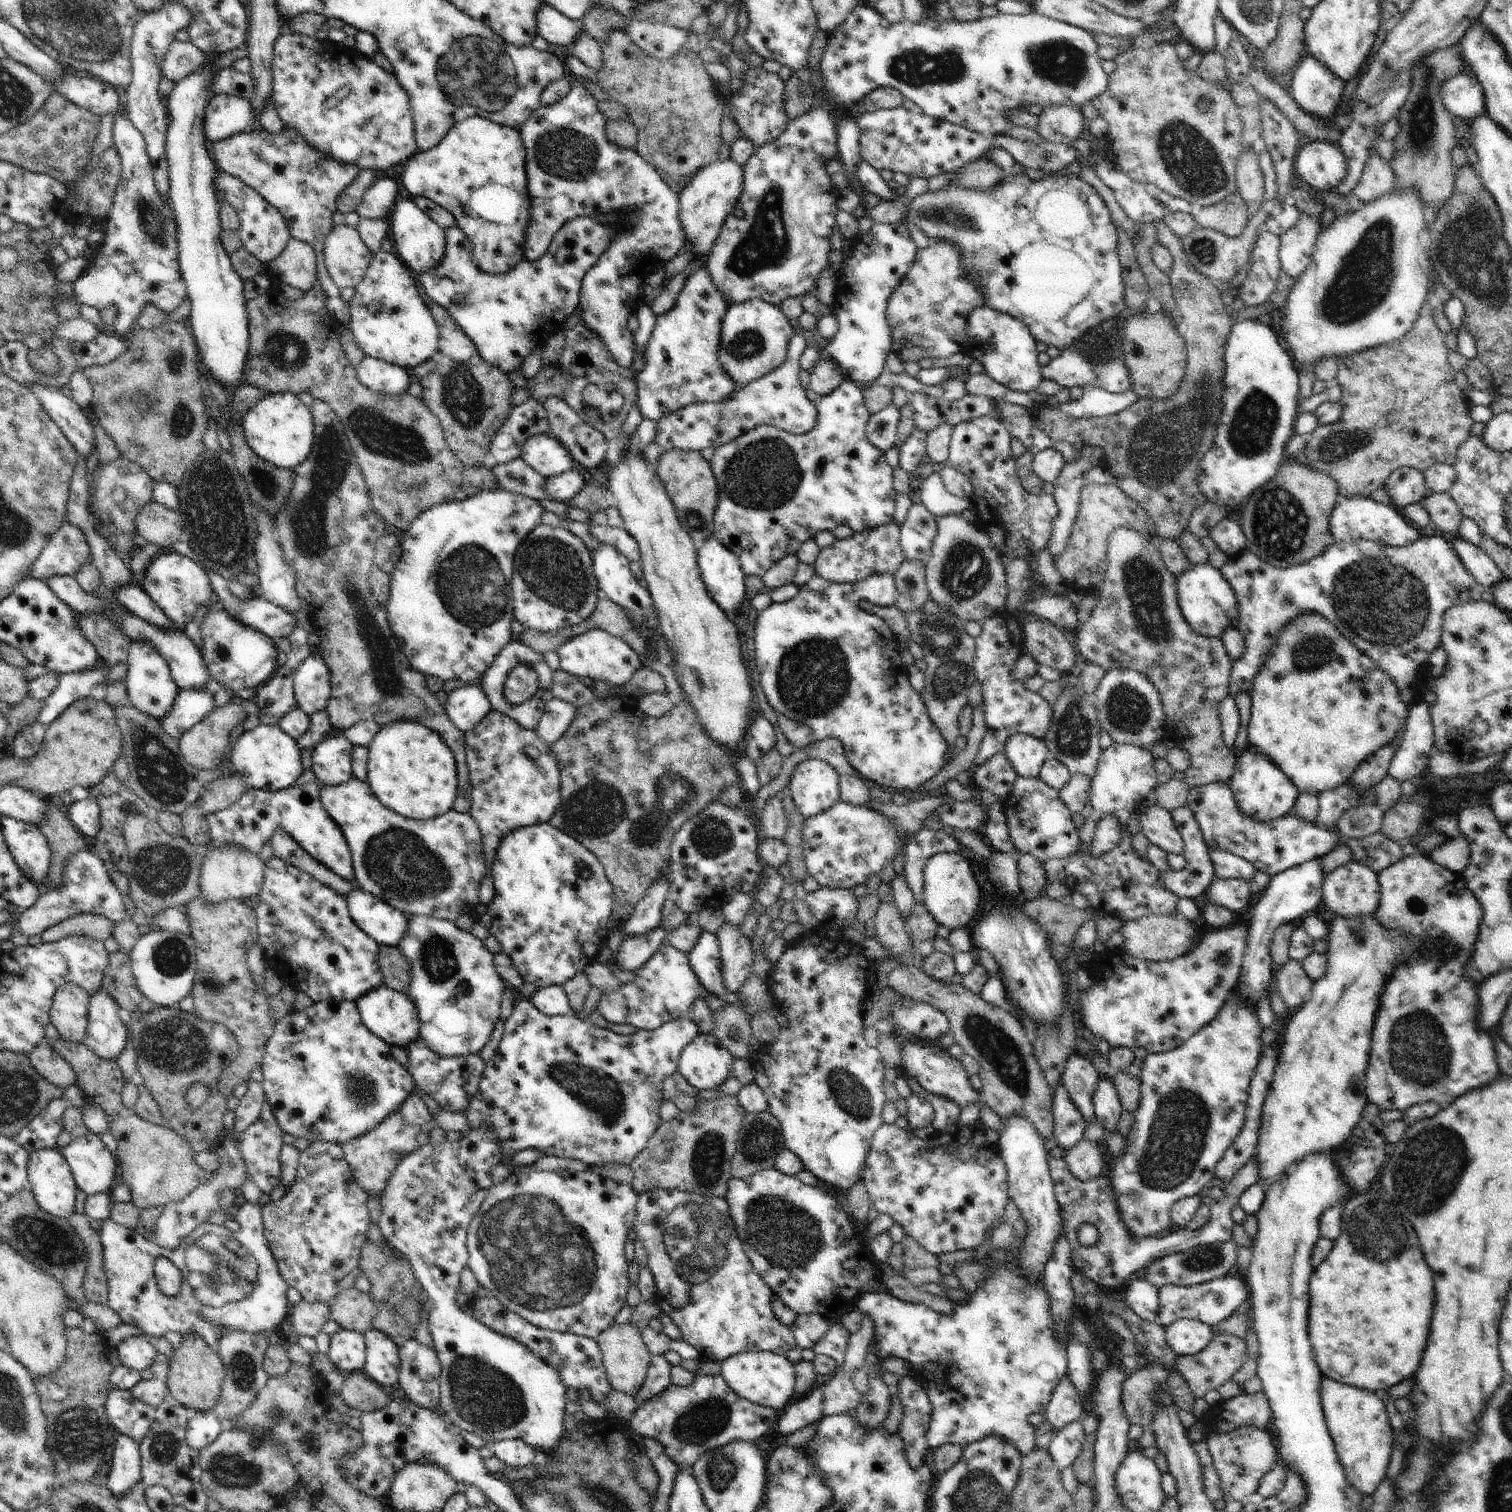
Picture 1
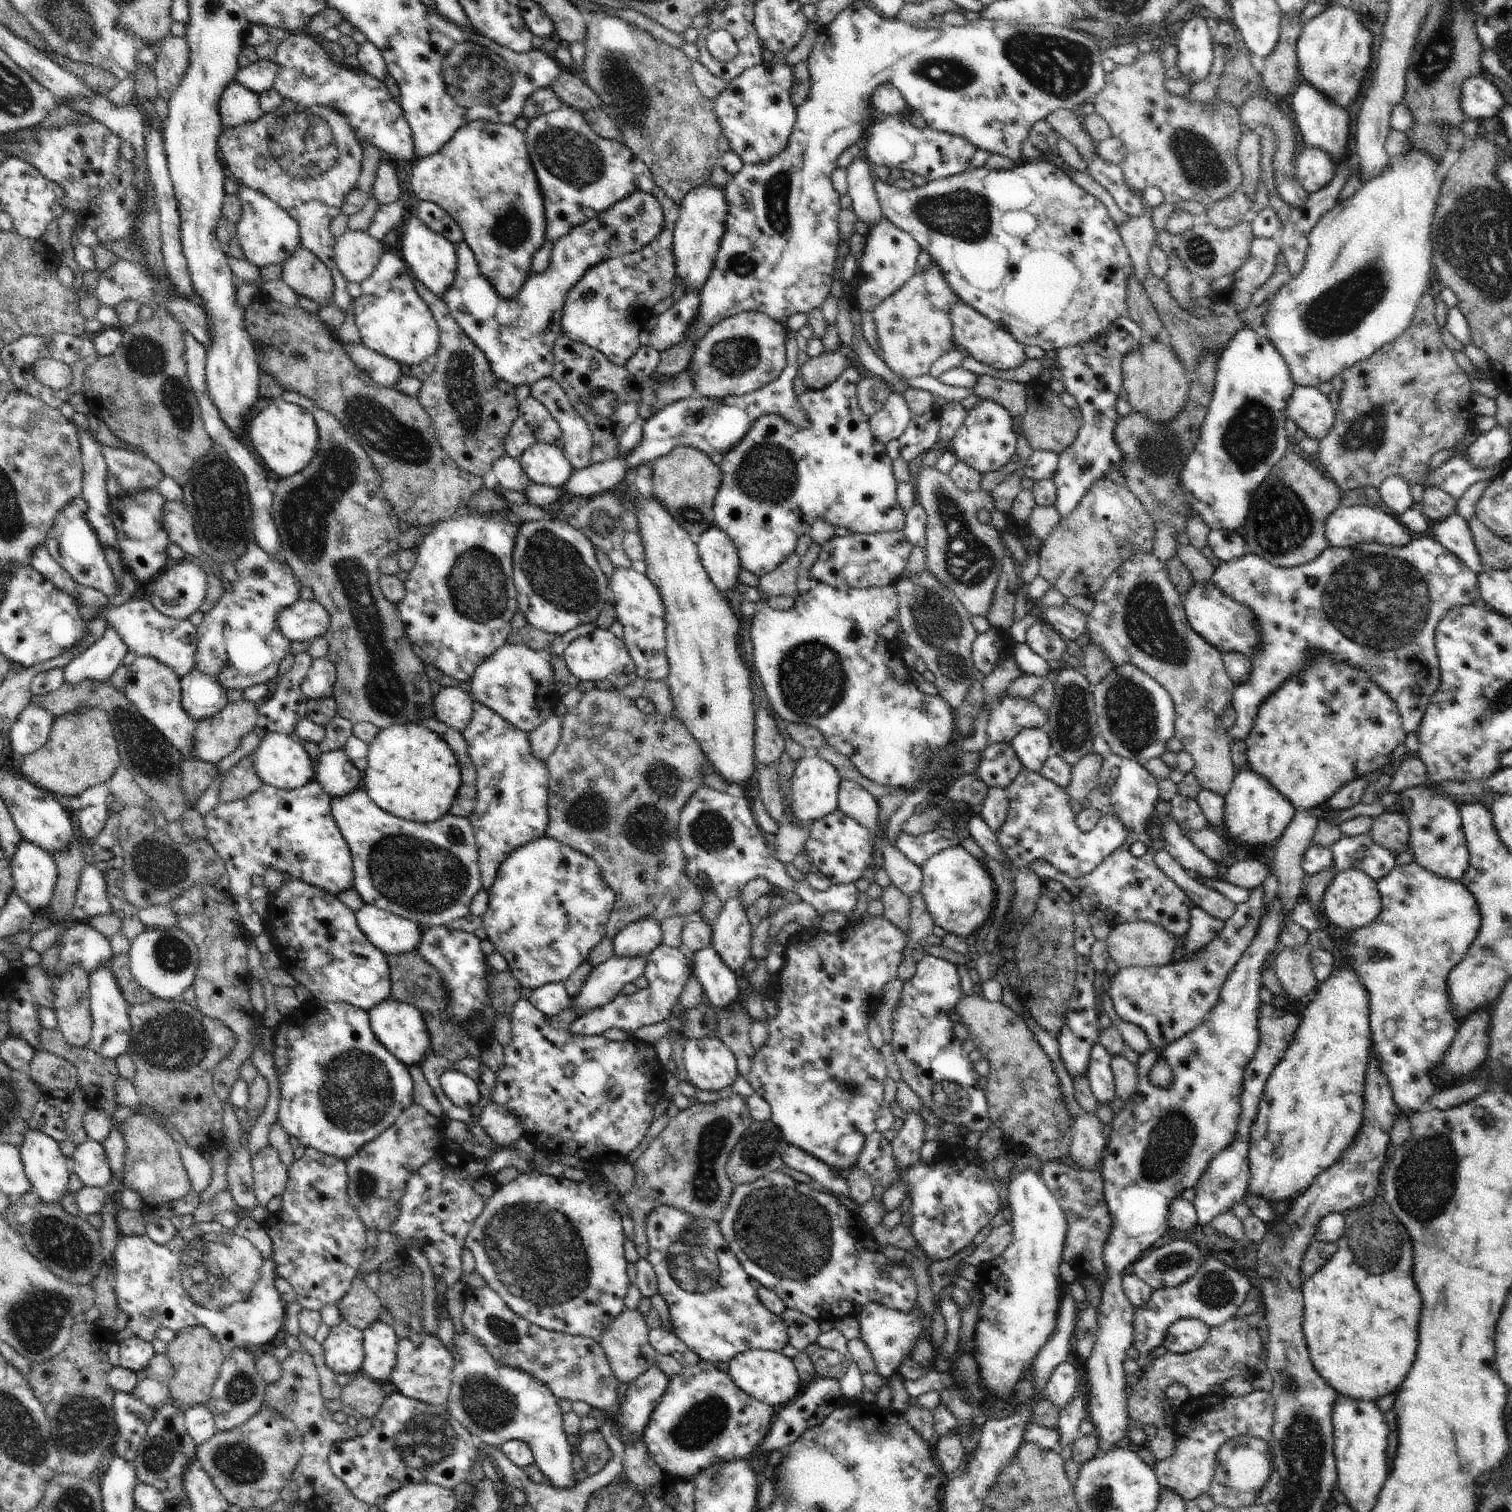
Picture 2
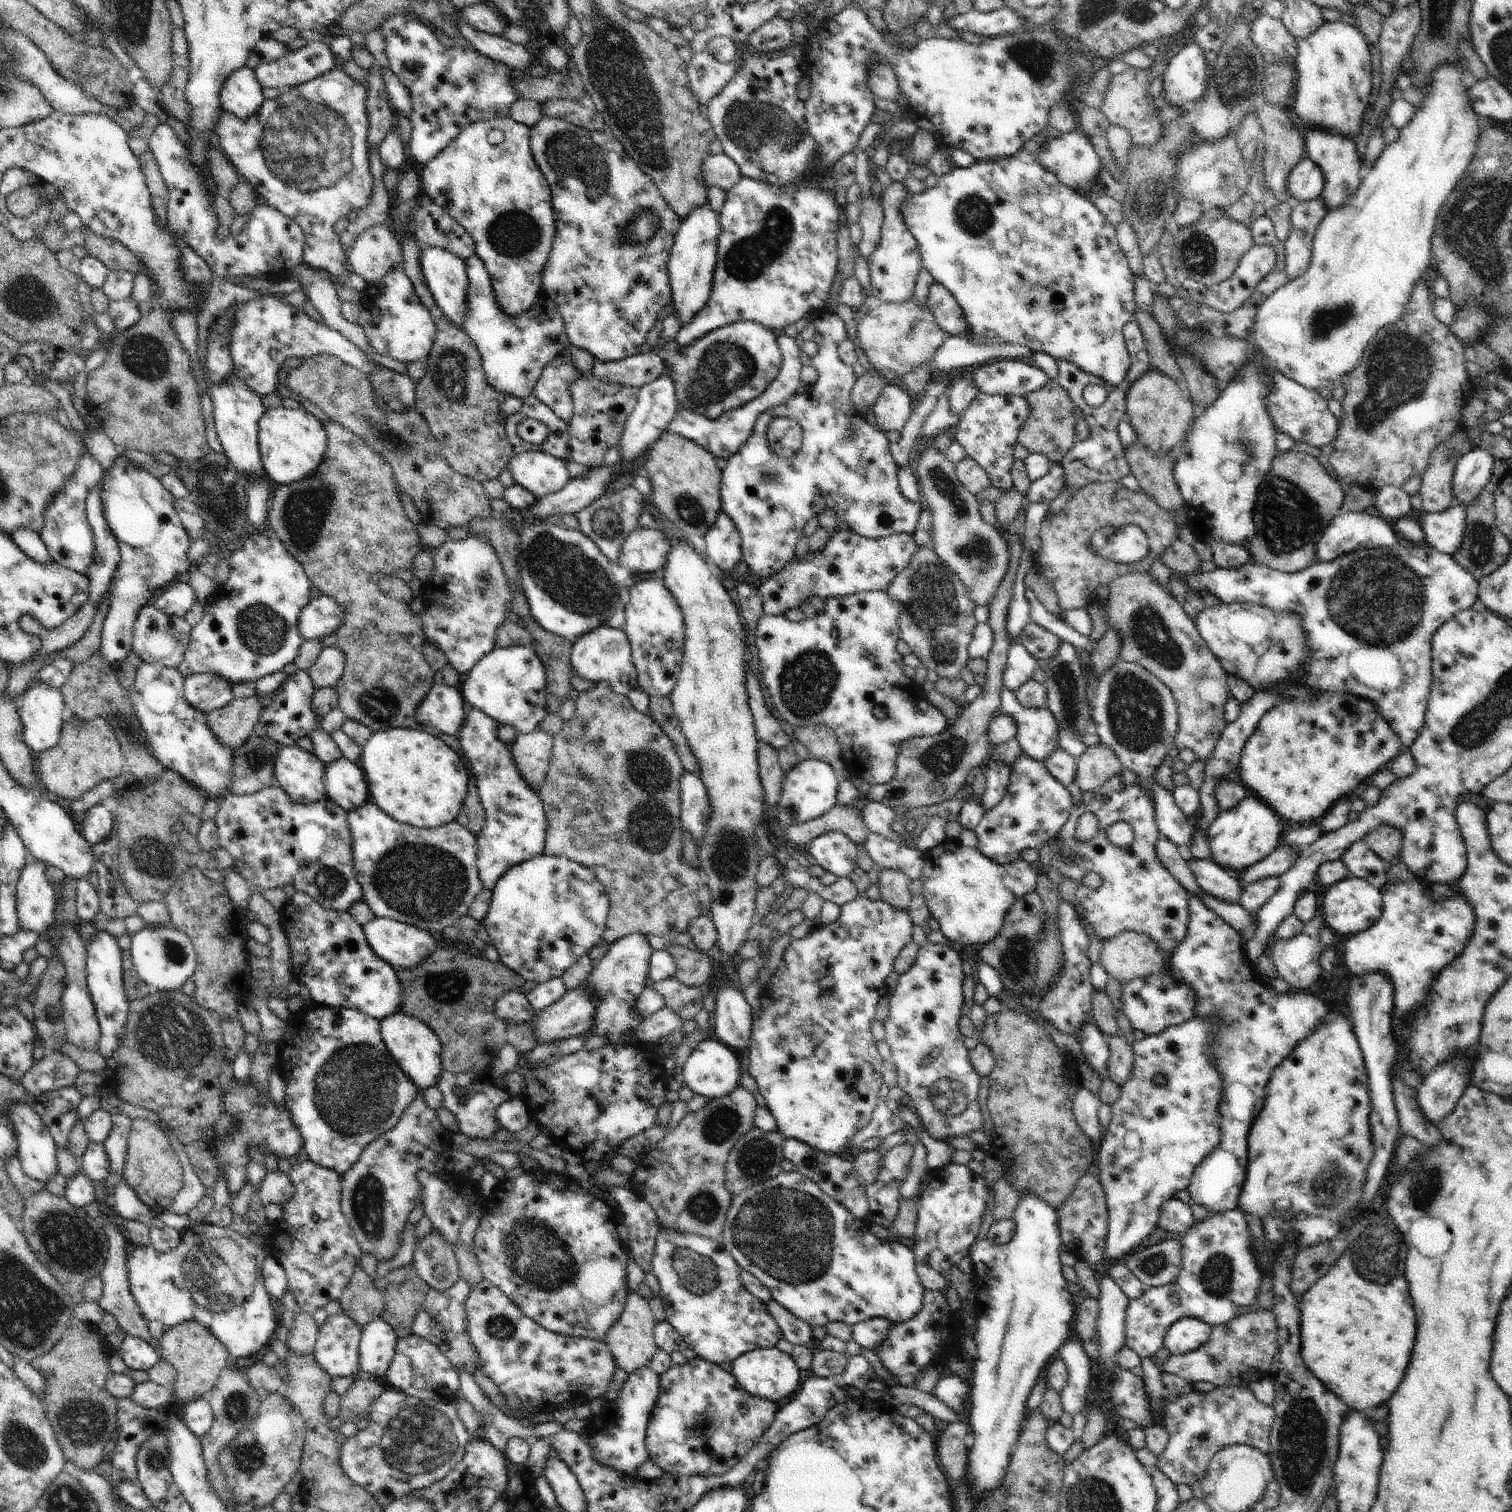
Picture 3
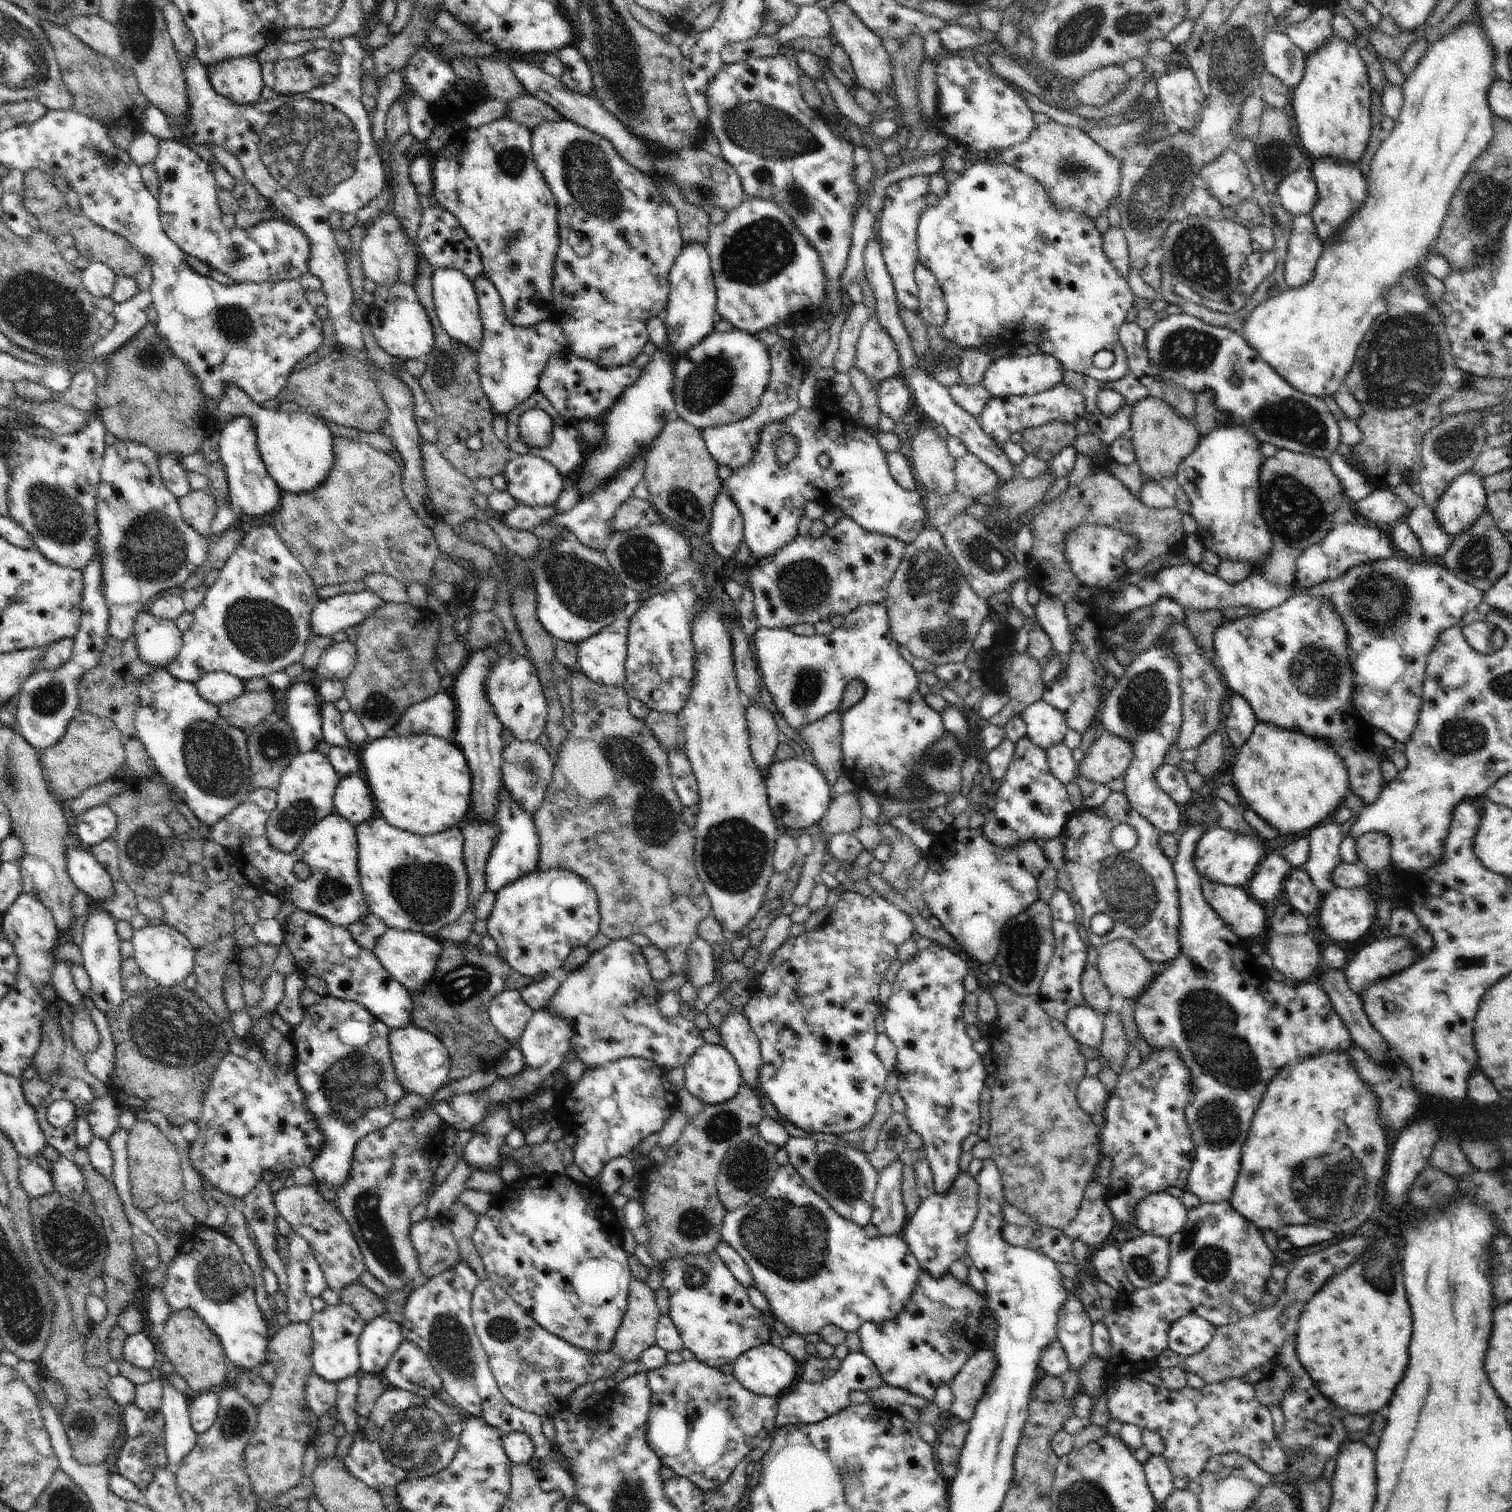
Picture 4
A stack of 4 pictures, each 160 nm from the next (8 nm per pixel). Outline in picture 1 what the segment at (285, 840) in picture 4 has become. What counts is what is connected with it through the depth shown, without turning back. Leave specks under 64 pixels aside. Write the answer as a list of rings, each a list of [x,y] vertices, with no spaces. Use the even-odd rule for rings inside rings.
[[[258,725],[242,733],[232,751],[233,771],[240,773],[252,789],[281,791],[292,787],[302,774],[302,752],[297,740],[286,734],[278,725]]]

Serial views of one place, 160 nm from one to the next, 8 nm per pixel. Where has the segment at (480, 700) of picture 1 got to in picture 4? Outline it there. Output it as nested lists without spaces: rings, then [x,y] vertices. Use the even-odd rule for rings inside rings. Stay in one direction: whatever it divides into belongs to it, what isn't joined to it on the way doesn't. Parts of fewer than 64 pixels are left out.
[[[440,691],[431,699],[408,707],[399,723],[396,723],[386,737],[406,735],[436,735],[452,739],[456,724],[457,708],[452,694]]]

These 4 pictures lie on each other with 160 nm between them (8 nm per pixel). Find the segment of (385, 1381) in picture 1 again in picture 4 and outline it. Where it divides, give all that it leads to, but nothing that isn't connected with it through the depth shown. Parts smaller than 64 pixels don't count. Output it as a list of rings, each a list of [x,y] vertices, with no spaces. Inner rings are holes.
[[[386,1317],[366,1323],[358,1341],[360,1370],[379,1375],[404,1340],[401,1325]]]

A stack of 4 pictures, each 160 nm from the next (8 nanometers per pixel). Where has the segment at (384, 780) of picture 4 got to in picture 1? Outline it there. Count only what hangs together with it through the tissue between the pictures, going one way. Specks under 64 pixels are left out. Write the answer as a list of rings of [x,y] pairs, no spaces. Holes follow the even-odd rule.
[[[416,720],[394,721],[380,727],[380,732],[369,744],[367,783],[384,807],[409,819],[425,821],[442,816],[453,808],[457,797],[457,764],[448,745],[426,725]]]

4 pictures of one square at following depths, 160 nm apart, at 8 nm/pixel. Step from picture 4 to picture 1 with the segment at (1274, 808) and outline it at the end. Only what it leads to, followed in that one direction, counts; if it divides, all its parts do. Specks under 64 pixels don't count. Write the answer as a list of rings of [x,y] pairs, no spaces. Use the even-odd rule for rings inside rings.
[[[1304,613],[1288,623],[1280,633],[1277,644],[1273,647],[1265,660],[1264,668],[1253,680],[1251,696],[1251,716],[1247,724],[1248,746],[1256,748],[1259,753],[1264,752],[1272,763],[1294,783],[1300,793],[1307,795],[1318,795],[1320,793],[1337,789],[1340,785],[1346,785],[1349,778],[1356,772],[1366,757],[1376,754],[1383,746],[1391,743],[1400,730],[1405,730],[1409,710],[1401,699],[1399,688],[1392,682],[1392,679],[1377,664],[1374,664],[1366,653],[1360,652],[1331,622],[1320,616],[1318,613]]]

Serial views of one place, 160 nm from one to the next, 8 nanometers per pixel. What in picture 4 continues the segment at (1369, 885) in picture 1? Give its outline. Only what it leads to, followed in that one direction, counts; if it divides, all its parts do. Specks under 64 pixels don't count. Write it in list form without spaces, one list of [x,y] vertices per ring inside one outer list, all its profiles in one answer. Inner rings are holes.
[[[1334,887],[1327,892],[1320,900],[1318,908],[1318,923],[1320,933],[1323,938],[1330,938],[1334,942],[1358,942],[1360,938],[1365,938],[1377,924],[1378,906],[1377,901],[1363,888],[1345,889],[1344,887]]]

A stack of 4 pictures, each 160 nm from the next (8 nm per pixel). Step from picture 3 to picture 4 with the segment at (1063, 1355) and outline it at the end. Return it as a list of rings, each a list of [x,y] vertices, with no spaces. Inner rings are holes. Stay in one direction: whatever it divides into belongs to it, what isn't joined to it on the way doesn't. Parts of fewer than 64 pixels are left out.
[[[1068,1293],[1067,1301],[1059,1310],[1057,1339],[1066,1351],[1070,1369],[1079,1371],[1079,1368],[1092,1356],[1092,1331],[1093,1322],[1079,1296]]]

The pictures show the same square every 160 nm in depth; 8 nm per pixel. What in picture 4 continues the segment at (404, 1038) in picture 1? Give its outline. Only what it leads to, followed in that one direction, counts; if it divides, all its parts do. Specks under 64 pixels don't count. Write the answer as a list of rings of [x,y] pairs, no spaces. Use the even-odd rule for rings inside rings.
[[[414,1024],[396,1029],[390,1033],[389,1049],[397,1080],[406,1093],[414,1093],[430,1100],[448,1083],[451,1058],[446,1047],[432,1033]]]

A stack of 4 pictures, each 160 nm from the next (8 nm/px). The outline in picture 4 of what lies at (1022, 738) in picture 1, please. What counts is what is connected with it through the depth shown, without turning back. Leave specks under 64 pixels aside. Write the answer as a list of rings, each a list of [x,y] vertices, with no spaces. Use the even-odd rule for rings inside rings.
[[[1042,699],[1025,708],[1020,714],[1027,726],[1027,737],[1044,750],[1062,743],[1068,727],[1064,715]]]

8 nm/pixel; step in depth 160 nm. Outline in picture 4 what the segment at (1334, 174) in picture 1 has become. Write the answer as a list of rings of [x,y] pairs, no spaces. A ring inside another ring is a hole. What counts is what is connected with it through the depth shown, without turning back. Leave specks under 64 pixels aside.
[[[1298,169],[1278,185],[1275,196],[1290,214],[1308,215],[1316,204],[1318,191],[1313,172]]]

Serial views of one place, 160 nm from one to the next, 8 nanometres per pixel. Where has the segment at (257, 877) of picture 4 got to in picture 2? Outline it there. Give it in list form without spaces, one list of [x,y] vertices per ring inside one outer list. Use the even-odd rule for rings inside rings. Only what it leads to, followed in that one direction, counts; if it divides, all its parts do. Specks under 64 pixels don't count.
[[[314,779],[296,790],[263,784],[244,800],[220,803],[204,816],[207,829],[204,840],[224,861],[230,880],[226,893],[235,902],[252,939],[265,933],[265,926],[248,894],[252,876],[264,877],[266,868],[273,867],[334,896],[354,887],[351,853],[330,812],[330,802],[332,797]]]

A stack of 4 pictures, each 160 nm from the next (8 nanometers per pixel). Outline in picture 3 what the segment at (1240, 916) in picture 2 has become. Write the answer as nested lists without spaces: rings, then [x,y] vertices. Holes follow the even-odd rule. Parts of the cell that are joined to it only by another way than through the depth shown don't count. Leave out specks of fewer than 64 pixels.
[[[1264,877],[1243,887],[1239,903],[1251,916],[1253,926],[1257,912],[1276,894],[1280,885],[1280,877]],[[1162,972],[1149,977],[1135,978],[1122,986],[1123,1013],[1132,1028],[1147,1035],[1157,1035],[1168,1027],[1182,1024],[1195,1016],[1194,990],[1184,986],[1170,973]]]

